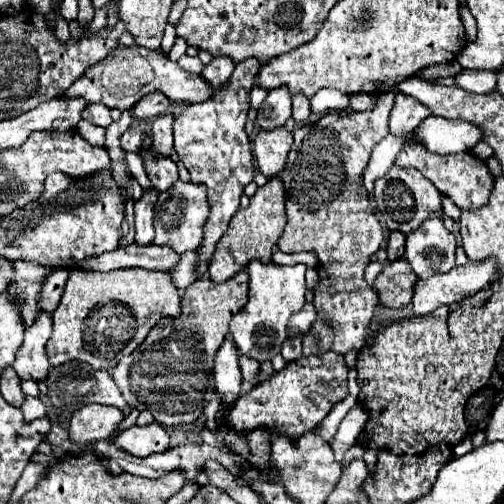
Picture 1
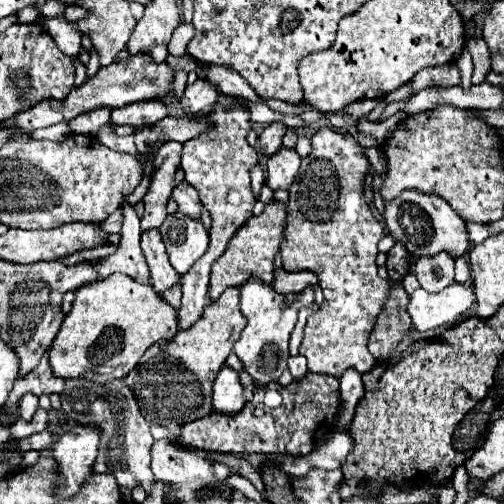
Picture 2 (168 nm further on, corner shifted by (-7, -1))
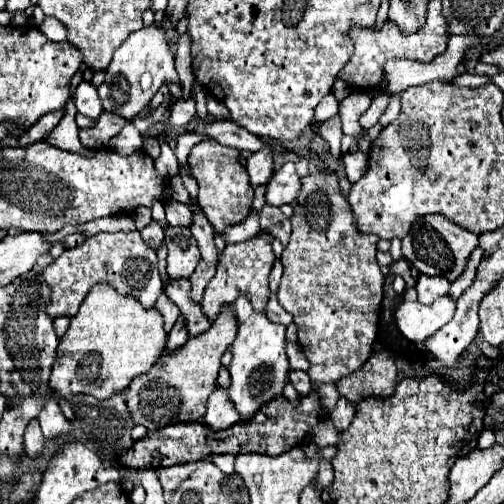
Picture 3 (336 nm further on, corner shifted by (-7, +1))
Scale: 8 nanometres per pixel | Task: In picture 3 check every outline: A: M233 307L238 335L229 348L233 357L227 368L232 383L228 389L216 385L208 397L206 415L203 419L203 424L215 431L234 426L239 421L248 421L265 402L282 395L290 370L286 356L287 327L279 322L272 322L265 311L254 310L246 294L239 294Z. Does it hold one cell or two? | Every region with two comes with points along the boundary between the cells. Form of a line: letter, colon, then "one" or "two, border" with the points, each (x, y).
A: two, border (227, 389), (228, 397), (240, 414), (241, 420)

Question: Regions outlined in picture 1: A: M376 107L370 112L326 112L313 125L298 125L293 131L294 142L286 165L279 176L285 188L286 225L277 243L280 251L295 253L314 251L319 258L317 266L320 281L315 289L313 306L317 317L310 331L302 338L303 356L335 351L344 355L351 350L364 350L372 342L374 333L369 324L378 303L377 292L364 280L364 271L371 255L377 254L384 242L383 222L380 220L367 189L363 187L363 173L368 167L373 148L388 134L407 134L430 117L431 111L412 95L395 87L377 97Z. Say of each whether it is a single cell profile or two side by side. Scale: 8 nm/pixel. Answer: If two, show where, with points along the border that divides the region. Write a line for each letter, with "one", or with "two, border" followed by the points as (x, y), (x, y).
A: two, border (399, 90), (394, 95), (389, 112), (387, 125), (390, 133)

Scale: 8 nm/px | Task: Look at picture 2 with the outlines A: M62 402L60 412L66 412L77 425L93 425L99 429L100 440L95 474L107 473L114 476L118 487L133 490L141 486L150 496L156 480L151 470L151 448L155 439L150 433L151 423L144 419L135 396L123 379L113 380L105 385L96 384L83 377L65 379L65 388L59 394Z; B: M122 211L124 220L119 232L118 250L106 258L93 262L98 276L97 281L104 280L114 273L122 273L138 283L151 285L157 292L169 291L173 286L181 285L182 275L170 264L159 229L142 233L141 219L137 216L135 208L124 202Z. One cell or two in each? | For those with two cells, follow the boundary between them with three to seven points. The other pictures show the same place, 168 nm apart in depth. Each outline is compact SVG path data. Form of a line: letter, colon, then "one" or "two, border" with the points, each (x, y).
A: one
B: two, border (142, 233), (140, 236), (140, 246), (147, 262), (151, 284)

